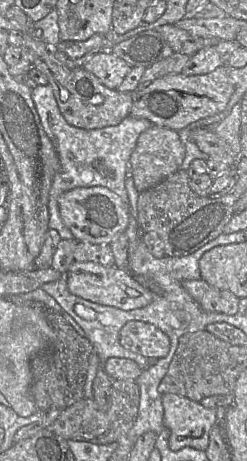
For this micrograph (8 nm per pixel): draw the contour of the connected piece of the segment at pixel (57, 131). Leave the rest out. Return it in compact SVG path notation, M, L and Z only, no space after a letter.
M49 84L37 85L31 90L32 100L41 125L53 143L60 161L60 169L54 176L49 192L49 229L54 229L63 240L77 241L63 223L58 207L58 198L75 188L105 187L129 204L125 190L125 179L129 174L129 159L139 136L152 124L146 119L129 116L118 125L103 129L83 130L69 125L59 111Z

